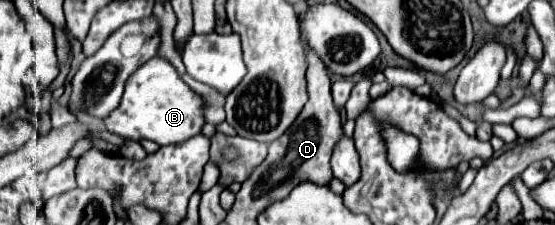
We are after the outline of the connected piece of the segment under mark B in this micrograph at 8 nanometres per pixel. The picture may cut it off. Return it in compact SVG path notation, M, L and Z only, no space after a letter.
M152 57L140 65L124 85L124 99L116 111L104 121L110 133L116 133L130 141L152 139L158 145L176 145L204 127L204 99L194 93L176 73L176 69L162 57Z

